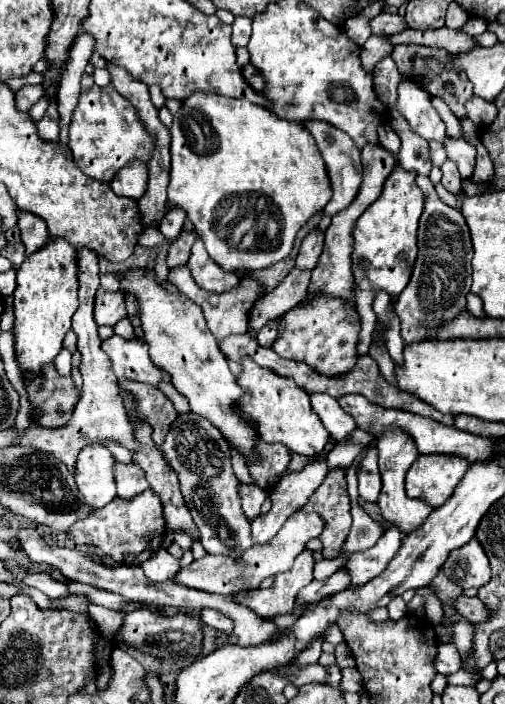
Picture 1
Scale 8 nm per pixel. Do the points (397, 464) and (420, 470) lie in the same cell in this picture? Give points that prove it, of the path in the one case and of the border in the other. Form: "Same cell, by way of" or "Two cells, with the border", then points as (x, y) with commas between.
Two cells, with the border (420, 454), (419, 457), (417, 457), (417, 460), (409, 467), (409, 470), (407, 471), (405, 477), (405, 489), (409, 497), (424, 499), (434, 508)

